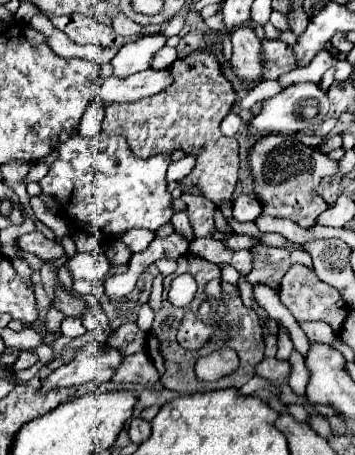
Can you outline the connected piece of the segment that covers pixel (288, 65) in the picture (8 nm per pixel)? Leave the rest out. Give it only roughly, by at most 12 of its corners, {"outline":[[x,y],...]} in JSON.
{"outline":[[264,40],[266,78],[278,80],[296,68],[292,46]]}

